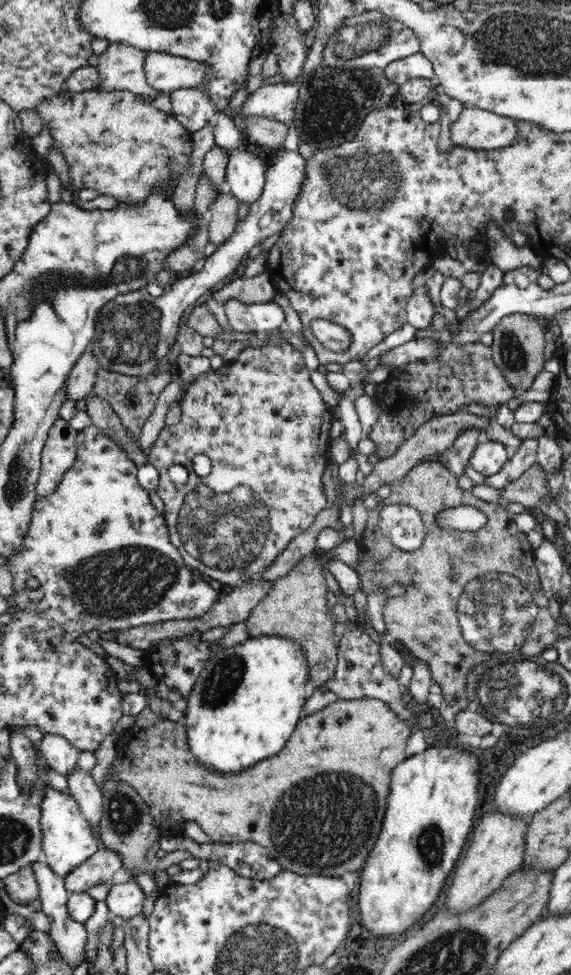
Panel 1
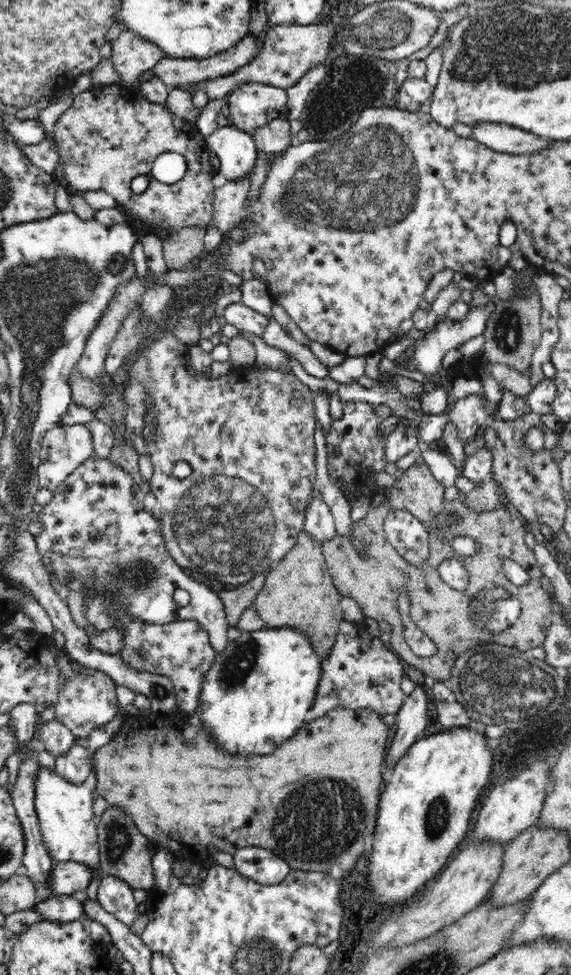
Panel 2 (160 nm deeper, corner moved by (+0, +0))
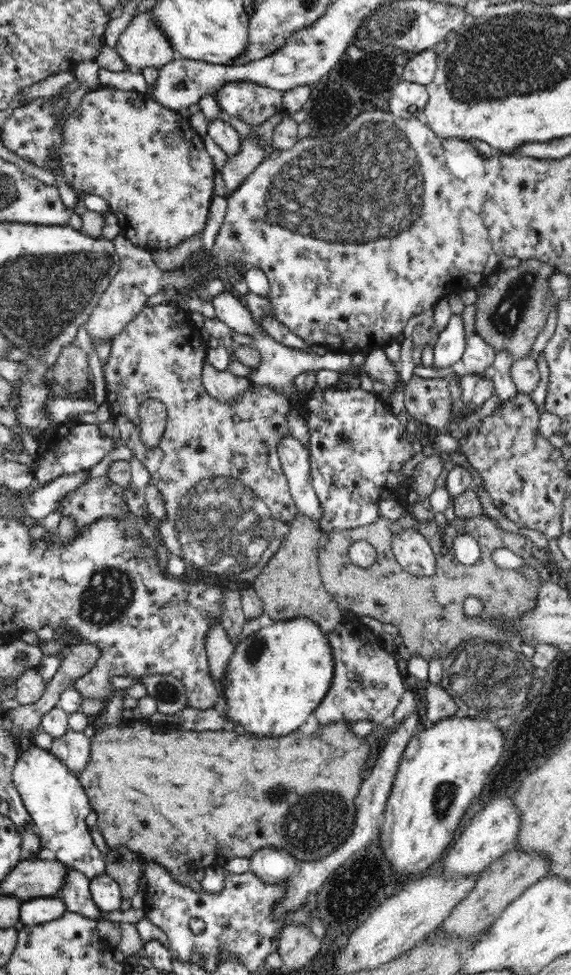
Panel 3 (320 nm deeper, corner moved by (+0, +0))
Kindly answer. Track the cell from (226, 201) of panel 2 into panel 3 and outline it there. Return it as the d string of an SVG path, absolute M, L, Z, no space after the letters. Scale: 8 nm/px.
M249 124L250 136L240 136L240 148L238 152L234 152L232 156L228 156L226 165L222 168L221 173L224 178L226 190L234 192L236 186L240 186L246 178L253 174L253 171L267 158L269 153L259 143L259 136L257 136L257 126Z

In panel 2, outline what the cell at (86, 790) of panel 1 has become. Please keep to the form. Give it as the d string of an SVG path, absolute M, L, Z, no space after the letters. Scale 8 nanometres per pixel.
M76 740L68 752L62 752L55 758L55 771L68 782L81 784L92 771L93 759L85 742Z

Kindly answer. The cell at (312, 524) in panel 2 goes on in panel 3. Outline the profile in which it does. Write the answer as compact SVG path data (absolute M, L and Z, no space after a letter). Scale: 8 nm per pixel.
M296 437L280 438L276 453L294 499L297 511L318 524L322 518L320 502L309 478L309 450Z

